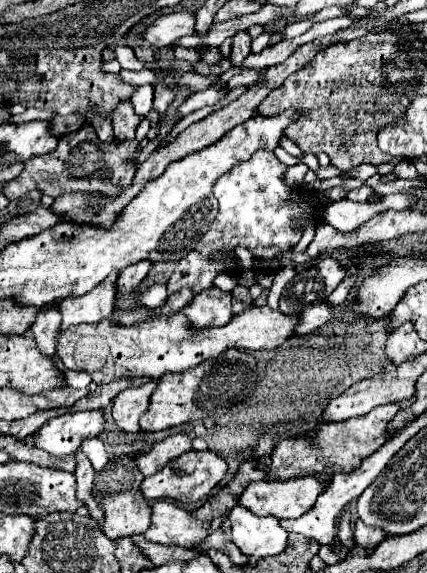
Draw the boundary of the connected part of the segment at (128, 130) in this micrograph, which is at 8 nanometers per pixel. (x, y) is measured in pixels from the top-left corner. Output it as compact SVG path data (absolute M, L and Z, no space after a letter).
M123 99L117 103L117 107L111 111L111 127L115 133L115 139L135 139L137 125L143 121L141 115L133 111L133 105L129 99Z

